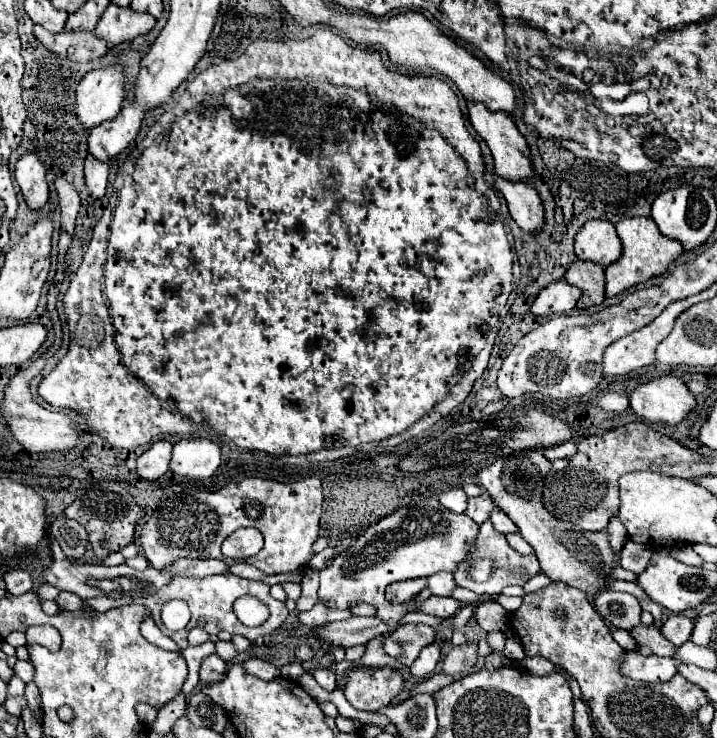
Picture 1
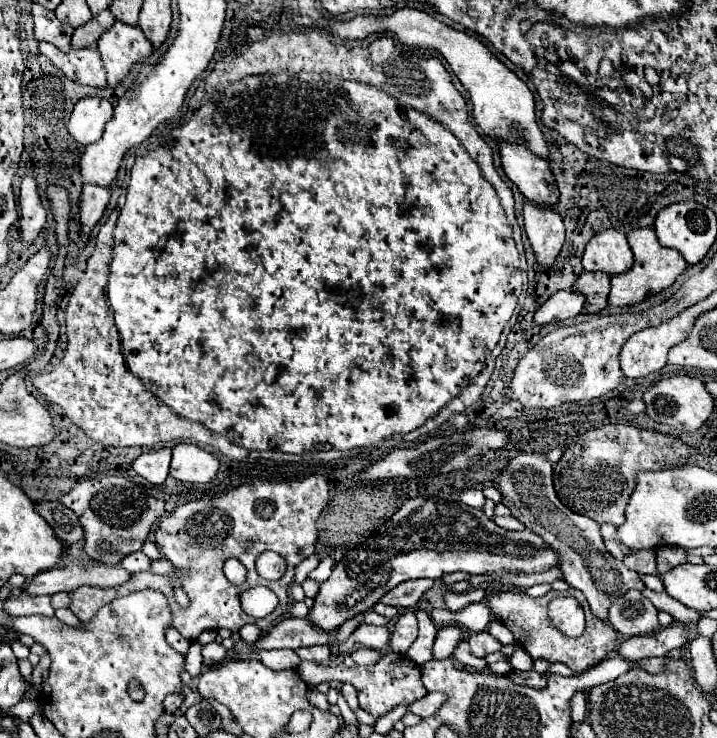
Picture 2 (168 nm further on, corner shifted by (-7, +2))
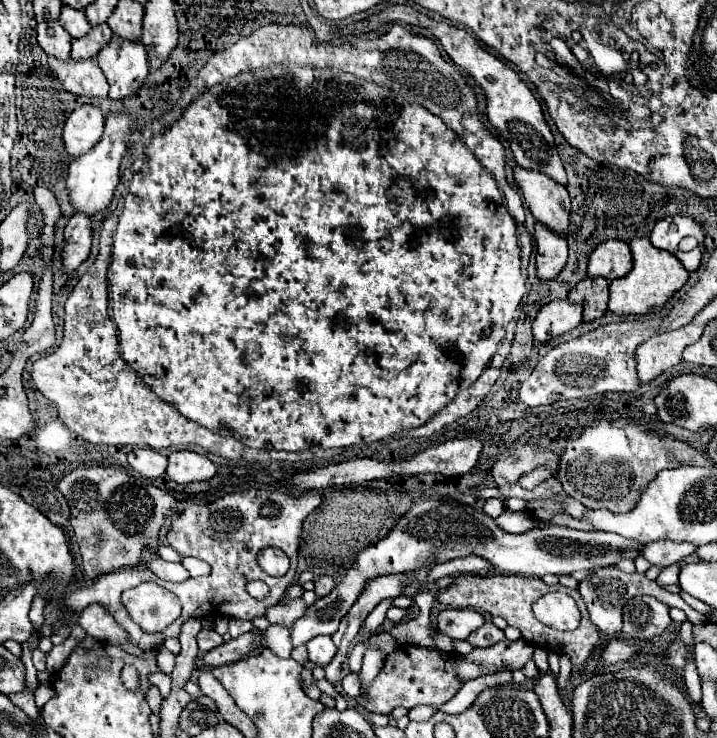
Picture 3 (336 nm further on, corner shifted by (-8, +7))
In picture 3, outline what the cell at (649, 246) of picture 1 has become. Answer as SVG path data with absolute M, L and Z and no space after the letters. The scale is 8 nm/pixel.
M648 237L632 239L630 249L634 257L634 267L628 275L610 281L608 309L616 315L648 315L654 309L660 311L666 305L666 301L688 281L688 271L672 253L652 247Z

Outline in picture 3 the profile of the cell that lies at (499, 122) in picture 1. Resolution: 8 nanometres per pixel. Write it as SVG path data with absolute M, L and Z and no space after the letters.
M514 167L514 179L534 219L552 231L566 235L570 223L570 195L566 187L540 171L526 171L522 167Z

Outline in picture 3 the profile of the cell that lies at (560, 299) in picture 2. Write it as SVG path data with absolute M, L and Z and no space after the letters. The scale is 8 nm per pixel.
M560 299L544 305L538 311L532 325L532 333L538 343L548 343L550 339L556 339L572 331L580 323L582 323L582 307L572 305L566 299Z

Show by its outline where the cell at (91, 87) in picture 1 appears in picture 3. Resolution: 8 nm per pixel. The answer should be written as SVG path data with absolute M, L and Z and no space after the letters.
M82 105L80 109L76 109L62 129L62 139L68 157L76 159L78 155L90 151L102 137L102 131L104 131L104 115L98 107Z

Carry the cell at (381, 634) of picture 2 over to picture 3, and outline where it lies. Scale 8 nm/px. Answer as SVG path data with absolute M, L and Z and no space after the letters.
M386 599L386 603L380 603L368 617L366 617L366 621L364 621L364 629L368 631L368 633L378 633L380 629L382 629L382 625L384 625L384 619L386 619L386 611L392 607L392 599Z

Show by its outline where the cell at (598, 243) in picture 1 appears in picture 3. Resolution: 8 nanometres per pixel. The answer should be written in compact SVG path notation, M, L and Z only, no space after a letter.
M604 241L596 247L588 261L588 277L606 277L608 281L624 277L632 269L632 253L628 243Z

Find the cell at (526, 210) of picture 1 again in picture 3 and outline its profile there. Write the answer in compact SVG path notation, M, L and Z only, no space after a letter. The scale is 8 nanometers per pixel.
M536 223L536 271L542 281L556 279L558 273L564 269L566 259L568 259L568 247L566 239L562 235L556 235L542 223Z

